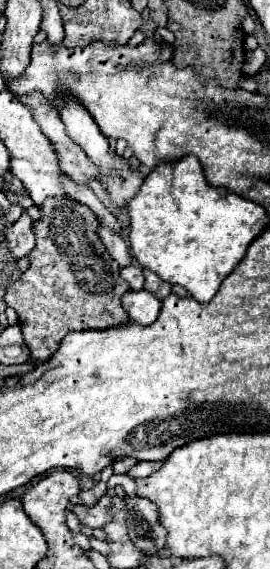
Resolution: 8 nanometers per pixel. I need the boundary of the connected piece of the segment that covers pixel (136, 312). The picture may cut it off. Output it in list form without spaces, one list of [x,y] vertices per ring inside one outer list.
[[[146,289],[128,291],[122,297],[122,305],[128,311],[130,319],[134,323],[140,323],[140,325],[154,323],[158,319],[158,315],[160,315],[160,309],[162,309],[162,301],[154,293],[146,291]]]

